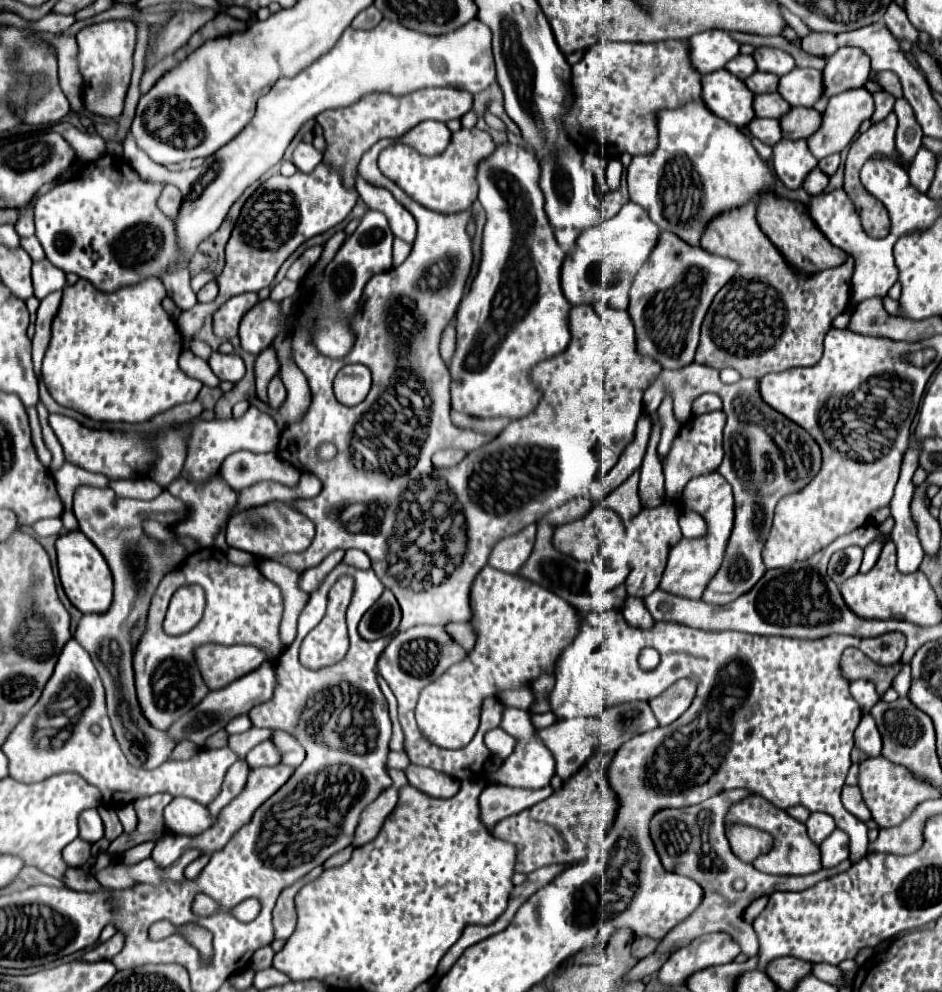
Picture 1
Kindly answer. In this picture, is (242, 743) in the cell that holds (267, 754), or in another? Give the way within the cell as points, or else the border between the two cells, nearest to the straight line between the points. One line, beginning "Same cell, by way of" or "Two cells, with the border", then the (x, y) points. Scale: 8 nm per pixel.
Two cells, with the border (244, 758), (248, 755), (248, 752), (250, 752), (250, 750), (254, 748), (254, 746), (257, 746), (258, 744), (260, 744), (260, 742), (272, 739)

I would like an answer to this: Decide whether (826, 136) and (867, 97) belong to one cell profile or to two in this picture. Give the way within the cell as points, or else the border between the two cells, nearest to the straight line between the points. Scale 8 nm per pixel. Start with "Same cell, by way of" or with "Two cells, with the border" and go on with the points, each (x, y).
Same cell, by way of (854, 105)

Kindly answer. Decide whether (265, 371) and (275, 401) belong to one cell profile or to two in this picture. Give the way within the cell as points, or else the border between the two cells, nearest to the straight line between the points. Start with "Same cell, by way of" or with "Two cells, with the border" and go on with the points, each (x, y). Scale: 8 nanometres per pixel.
Two cells, with the border (268, 403), (268, 384), (270, 383), (270, 380), (277, 373), (279, 373)

